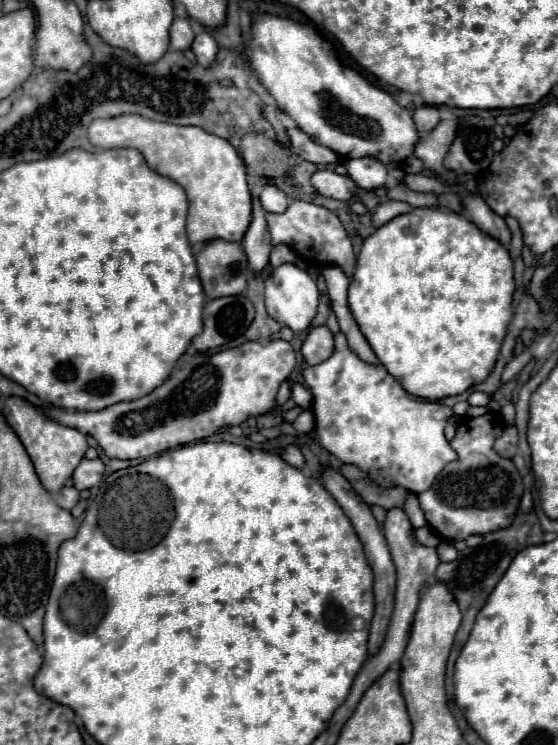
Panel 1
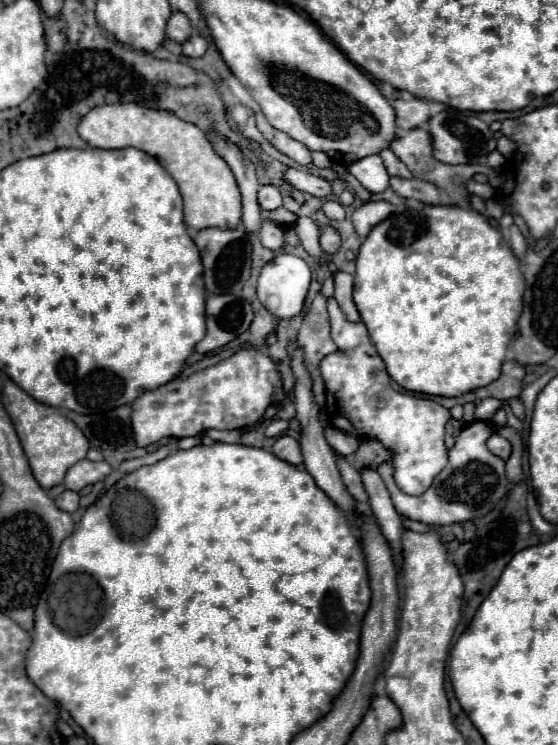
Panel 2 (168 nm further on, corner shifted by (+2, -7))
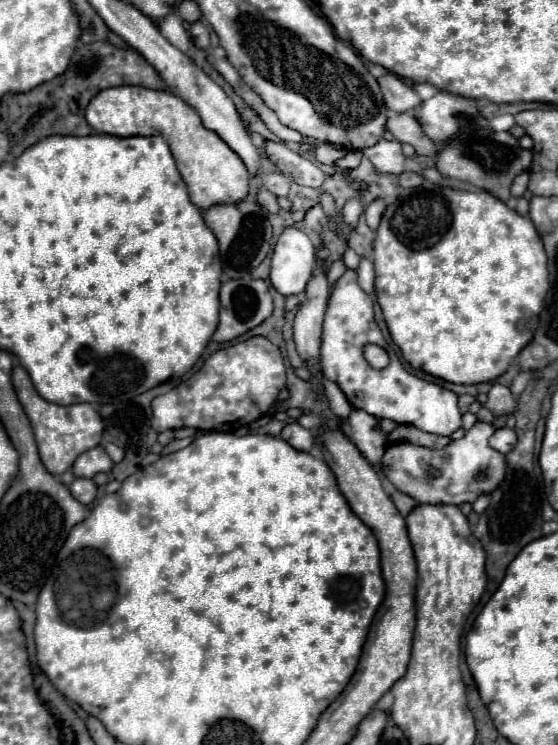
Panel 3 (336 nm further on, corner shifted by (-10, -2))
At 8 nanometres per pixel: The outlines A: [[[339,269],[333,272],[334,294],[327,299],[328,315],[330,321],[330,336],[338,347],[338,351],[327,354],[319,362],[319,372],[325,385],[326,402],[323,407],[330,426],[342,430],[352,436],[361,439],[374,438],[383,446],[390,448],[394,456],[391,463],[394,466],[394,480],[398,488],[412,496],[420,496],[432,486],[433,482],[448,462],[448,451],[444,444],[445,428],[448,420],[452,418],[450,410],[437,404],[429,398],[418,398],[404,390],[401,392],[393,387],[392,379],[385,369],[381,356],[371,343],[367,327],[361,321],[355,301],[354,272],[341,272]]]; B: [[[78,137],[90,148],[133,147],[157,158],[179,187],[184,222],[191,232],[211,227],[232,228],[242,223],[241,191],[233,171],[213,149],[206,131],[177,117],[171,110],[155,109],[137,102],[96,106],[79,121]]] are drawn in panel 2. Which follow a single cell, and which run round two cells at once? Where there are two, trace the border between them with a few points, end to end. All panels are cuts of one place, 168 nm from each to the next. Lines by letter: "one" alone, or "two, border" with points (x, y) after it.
A: two, border (332, 295), (348, 318), (353, 321), (360, 321)
B: one

